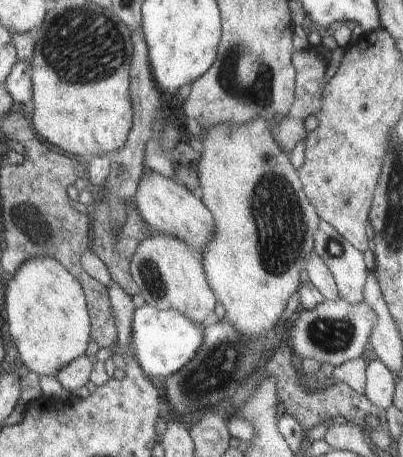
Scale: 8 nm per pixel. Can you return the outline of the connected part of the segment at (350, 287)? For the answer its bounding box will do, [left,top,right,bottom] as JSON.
[315,220,372,305]

